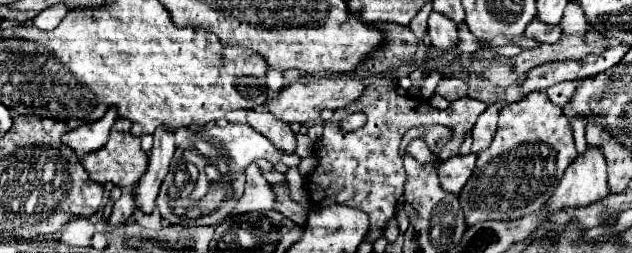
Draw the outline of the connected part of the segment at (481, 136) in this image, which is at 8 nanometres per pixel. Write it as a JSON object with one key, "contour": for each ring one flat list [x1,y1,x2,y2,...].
{"contour":[[489,104,487,112,479,116,471,132,472,148,471,152,481,152,492,142,497,129,497,104]]}

